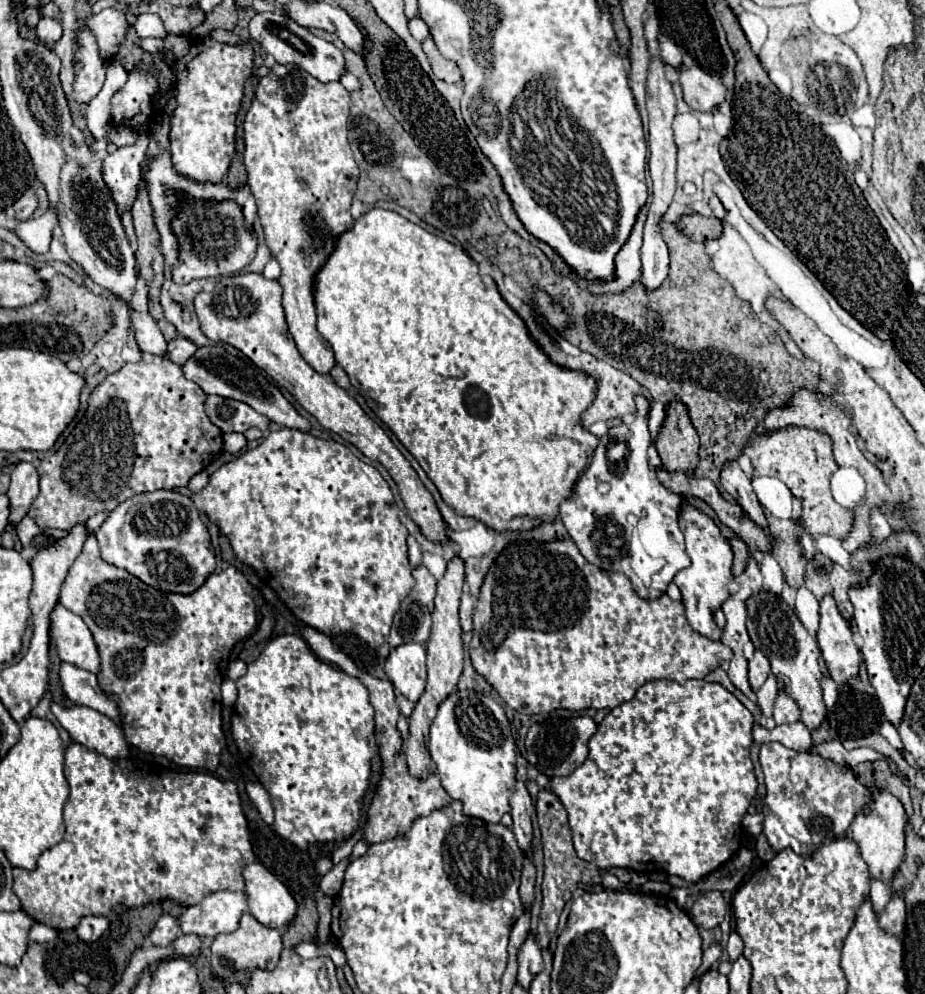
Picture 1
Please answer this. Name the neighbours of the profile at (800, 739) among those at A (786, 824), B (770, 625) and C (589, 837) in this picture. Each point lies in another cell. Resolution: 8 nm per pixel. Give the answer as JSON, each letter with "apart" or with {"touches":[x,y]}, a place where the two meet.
{"A":{"touches":[784,745]},"B":{"touches":[805,725]},"C":{"touches":[751,733]}}

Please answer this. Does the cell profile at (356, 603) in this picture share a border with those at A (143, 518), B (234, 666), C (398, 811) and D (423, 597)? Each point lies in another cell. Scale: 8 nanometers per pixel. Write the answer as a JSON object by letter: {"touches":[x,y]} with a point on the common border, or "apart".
{"A":{"touches":[195,505]},"B":"apart","C":{"touches":[317,630]},"D":{"touches":[408,593]}}

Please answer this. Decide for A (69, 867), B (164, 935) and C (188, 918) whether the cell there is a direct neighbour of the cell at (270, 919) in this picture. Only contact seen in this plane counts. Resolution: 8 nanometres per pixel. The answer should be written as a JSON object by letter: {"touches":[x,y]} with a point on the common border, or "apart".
{"A":{"touches":[242,877]},"B":"apart","C":{"touches":[245,899]}}

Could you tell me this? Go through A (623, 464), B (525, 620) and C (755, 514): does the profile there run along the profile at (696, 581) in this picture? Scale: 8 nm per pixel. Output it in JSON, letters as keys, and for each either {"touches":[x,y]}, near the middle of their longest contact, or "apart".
{"A":{"touches":[684,544]},"B":{"touches":[693,628]},"C":"apart"}

